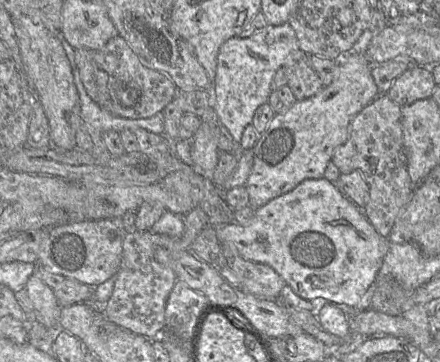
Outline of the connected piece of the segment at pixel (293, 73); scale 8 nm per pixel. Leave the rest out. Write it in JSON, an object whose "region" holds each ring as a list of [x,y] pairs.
{"region":[[[300,49],[292,52],[283,66],[287,73],[287,86],[297,101],[308,99],[324,88],[320,77],[310,64],[310,55]]]}

